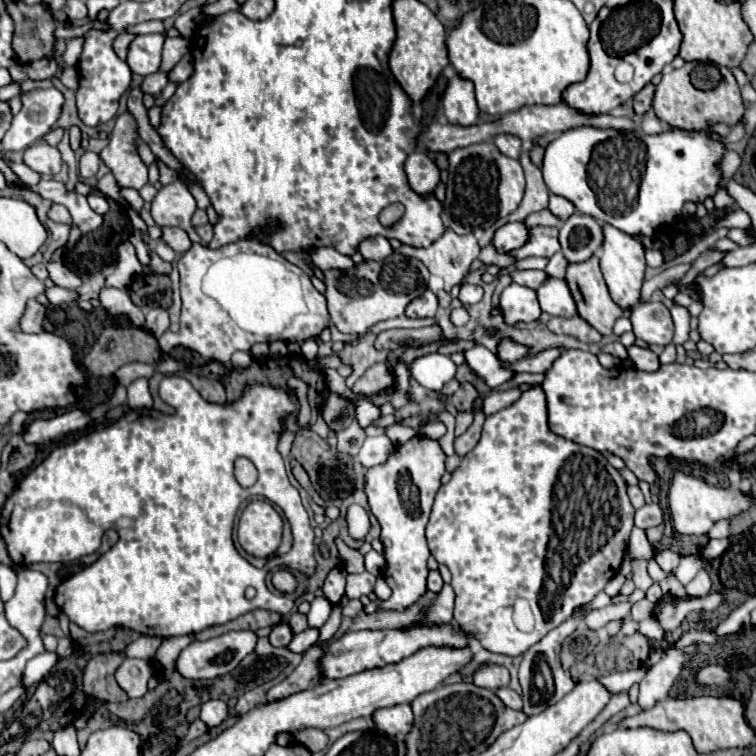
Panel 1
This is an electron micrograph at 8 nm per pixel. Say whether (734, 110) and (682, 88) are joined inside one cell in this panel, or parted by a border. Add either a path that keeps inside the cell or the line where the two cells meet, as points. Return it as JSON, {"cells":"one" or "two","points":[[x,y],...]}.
{"cells":"one","points":[[707,101]]}

